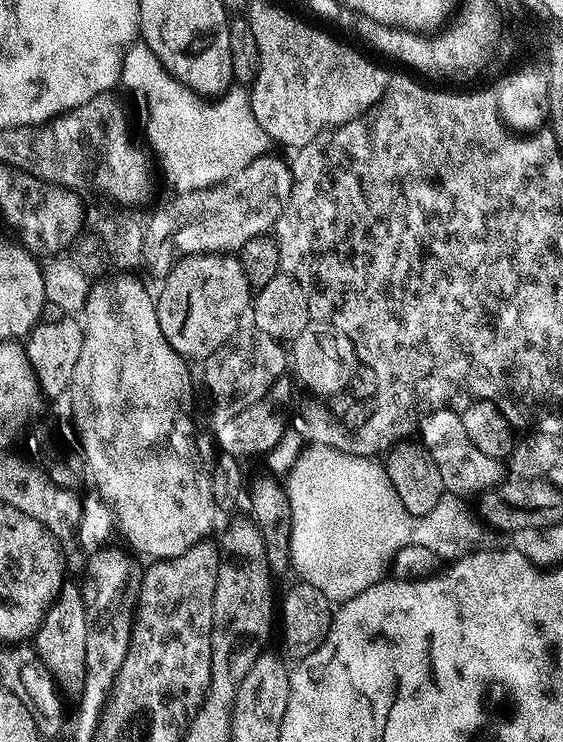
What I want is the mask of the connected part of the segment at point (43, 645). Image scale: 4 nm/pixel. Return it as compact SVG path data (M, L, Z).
M65 582L56 595L56 600L34 637L36 654L44 665L45 671L59 687L64 687L72 694L79 694L84 689L86 674L86 610L84 594L79 583Z

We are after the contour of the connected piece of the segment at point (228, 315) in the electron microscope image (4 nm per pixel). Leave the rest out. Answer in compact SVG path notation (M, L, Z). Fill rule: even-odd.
M201 254L198 256L181 256L175 264L172 265L171 270L168 272L167 276L163 277L162 283L164 284L160 288L160 296L155 297L156 302L156 313L158 314L158 326L162 330L162 334L166 334L166 342L170 342L170 346L173 350L177 352L178 355L187 358L192 362L203 361L204 357L211 354L211 352L216 352L220 348L223 348L225 344L231 341L232 336L241 327L242 321L240 319L245 319L246 313L250 308L250 289L248 286L248 279L246 278L244 271L240 266L240 261L235 255L232 254Z

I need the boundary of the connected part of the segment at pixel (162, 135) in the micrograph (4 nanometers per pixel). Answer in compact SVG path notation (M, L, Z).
M143 42L133 43L125 52L120 84L144 95L148 103L148 140L160 155L177 193L220 184L259 156L269 155L270 141L266 130L258 126L258 118L254 118L247 87L233 86L217 102L209 102L175 80Z

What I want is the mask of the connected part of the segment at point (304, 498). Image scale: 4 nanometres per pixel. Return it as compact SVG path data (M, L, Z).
M308 444L301 447L296 461L286 474L286 491L290 502L292 525L290 526L289 558L291 571L297 572L305 584L314 586L333 602L343 602L370 590L379 580L385 579L391 569L392 560L406 546L426 546L438 558L444 556L448 562L461 556L475 553L480 540L479 519L467 508L461 497L446 494L425 516L411 516L402 506L398 494L388 477L383 463L368 456L356 456L352 450L334 450L330 446Z

